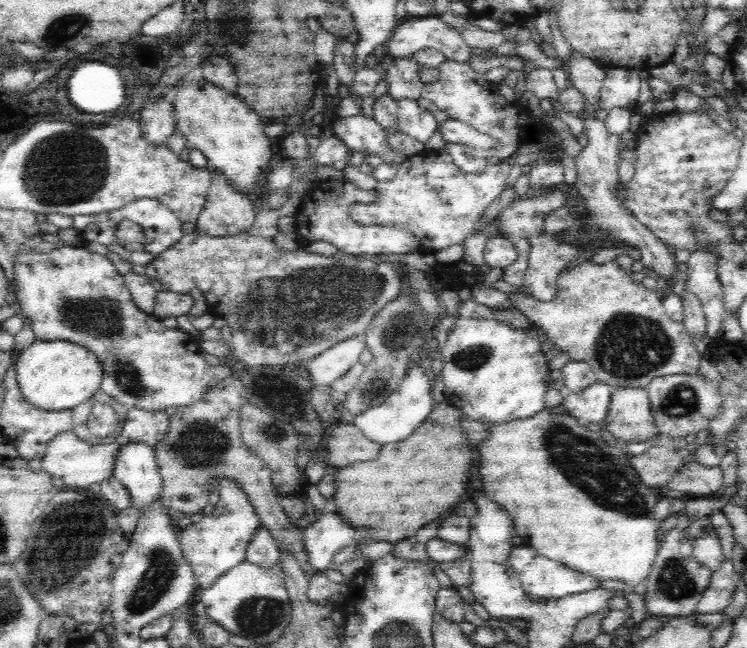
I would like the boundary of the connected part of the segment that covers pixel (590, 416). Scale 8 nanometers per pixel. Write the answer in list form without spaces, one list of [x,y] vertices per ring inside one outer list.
[[[596,383],[577,393],[563,393],[563,405],[581,423],[603,424],[613,391],[610,385]]]

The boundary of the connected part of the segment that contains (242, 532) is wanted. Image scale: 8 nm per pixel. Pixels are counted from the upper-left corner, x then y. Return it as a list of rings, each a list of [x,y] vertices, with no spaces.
[[[218,476],[217,481],[217,503],[204,512],[204,517],[197,524],[178,529],[180,548],[192,567],[195,584],[201,590],[208,588],[221,574],[246,560],[248,542],[260,524],[259,516],[243,486],[233,478],[225,476]]]

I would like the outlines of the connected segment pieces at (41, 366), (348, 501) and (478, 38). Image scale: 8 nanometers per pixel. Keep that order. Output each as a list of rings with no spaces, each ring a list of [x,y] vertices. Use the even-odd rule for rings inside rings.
[[[35,340],[25,351],[18,353],[14,361],[17,381],[22,396],[36,408],[58,412],[71,410],[75,406],[95,398],[96,392],[101,390],[103,366],[99,358],[87,348],[68,341],[38,341]]]
[[[444,399],[435,404],[410,438],[386,444],[372,462],[341,468],[335,476],[333,496],[337,512],[352,526],[368,526],[374,542],[388,540],[395,545],[452,508],[466,494],[470,468],[476,462],[476,454],[460,426],[462,418],[463,410]]]
[[[448,11],[444,12],[440,19],[455,28],[471,47],[484,48],[486,51],[493,48],[496,50],[502,44],[510,44],[510,40],[514,40],[521,27],[519,24],[510,23],[501,31],[486,31],[474,26],[471,17],[456,16]]]

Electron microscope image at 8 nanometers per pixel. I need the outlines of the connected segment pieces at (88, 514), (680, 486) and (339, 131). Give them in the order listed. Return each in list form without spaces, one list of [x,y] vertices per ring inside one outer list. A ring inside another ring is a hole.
[[[59,490],[54,495],[54,498],[52,498],[52,500],[46,505],[44,512],[37,517],[34,524],[32,525],[28,540],[25,542],[22,554],[20,554],[18,560],[16,560],[13,565],[18,575],[20,575],[20,579],[22,579],[22,585],[24,585],[24,587],[30,591],[32,597],[34,597],[36,601],[40,603],[40,607],[42,607],[42,616],[53,617],[68,615],[78,622],[100,624],[102,613],[104,610],[106,610],[106,608],[109,608],[111,601],[114,574],[116,570],[118,570],[123,554],[126,552],[126,549],[129,546],[129,538],[120,530],[120,527],[118,527],[116,516],[117,512],[112,508],[109,508],[106,500],[100,500],[98,496],[94,496],[94,498],[88,498],[88,496],[84,496],[84,494],[78,494],[78,492],[72,492],[71,490]]]
[[[698,461],[685,463],[667,482],[667,488],[673,494],[695,494],[696,497],[716,495],[722,485],[722,469],[719,466],[706,468]]]
[[[359,113],[343,117],[332,124],[332,130],[351,152],[359,151],[364,155],[373,153],[382,156],[386,163],[396,163],[399,166],[407,158],[389,150],[384,127],[370,115]]]

